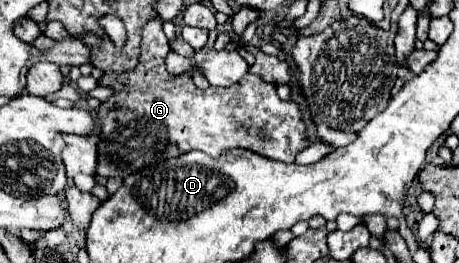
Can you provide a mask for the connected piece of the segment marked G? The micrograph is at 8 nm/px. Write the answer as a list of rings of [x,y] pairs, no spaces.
[[[154,18],[142,32],[142,58],[138,66],[126,74],[106,72],[100,80],[102,86],[114,88],[114,96],[98,108],[102,130],[98,142],[100,176],[126,178],[146,166],[192,150],[220,158],[220,154],[232,148],[248,148],[272,160],[294,162],[296,154],[310,146],[300,106],[280,100],[274,84],[248,74],[238,86],[200,90],[190,74],[168,74],[165,58],[170,51],[168,38],[162,32],[162,20]]]

